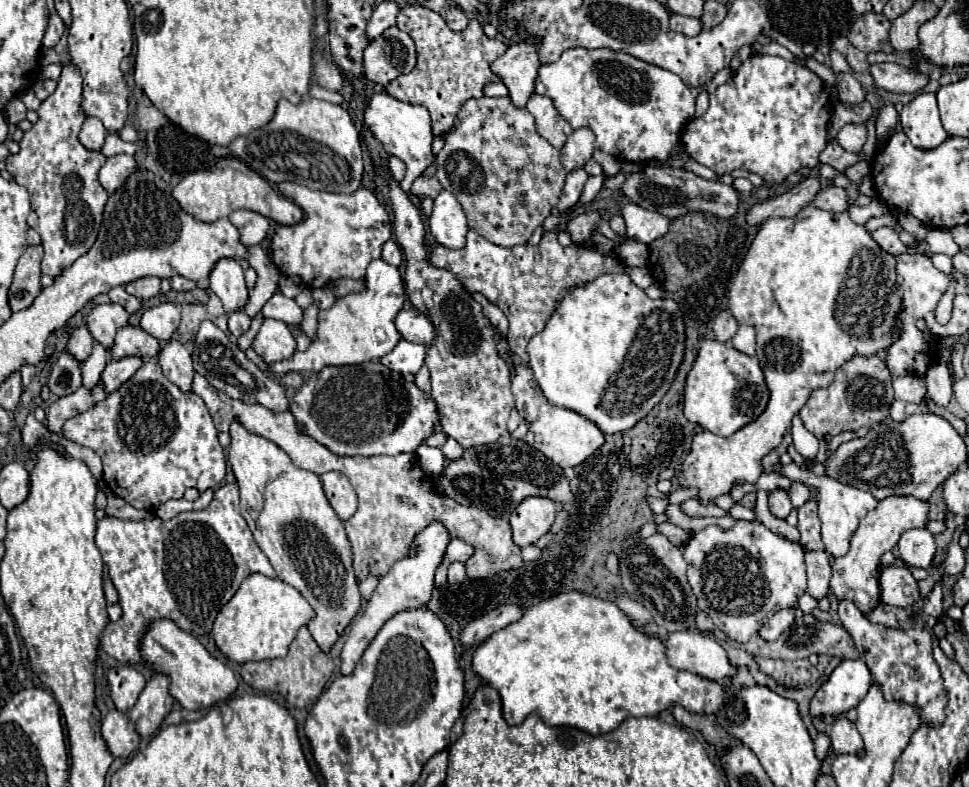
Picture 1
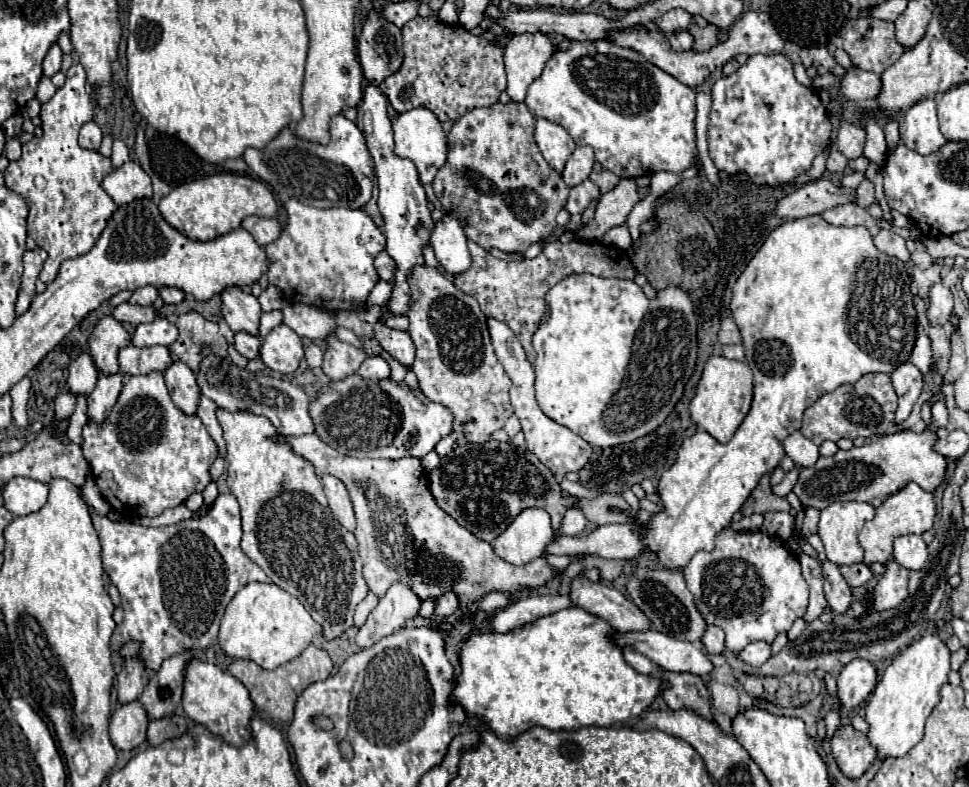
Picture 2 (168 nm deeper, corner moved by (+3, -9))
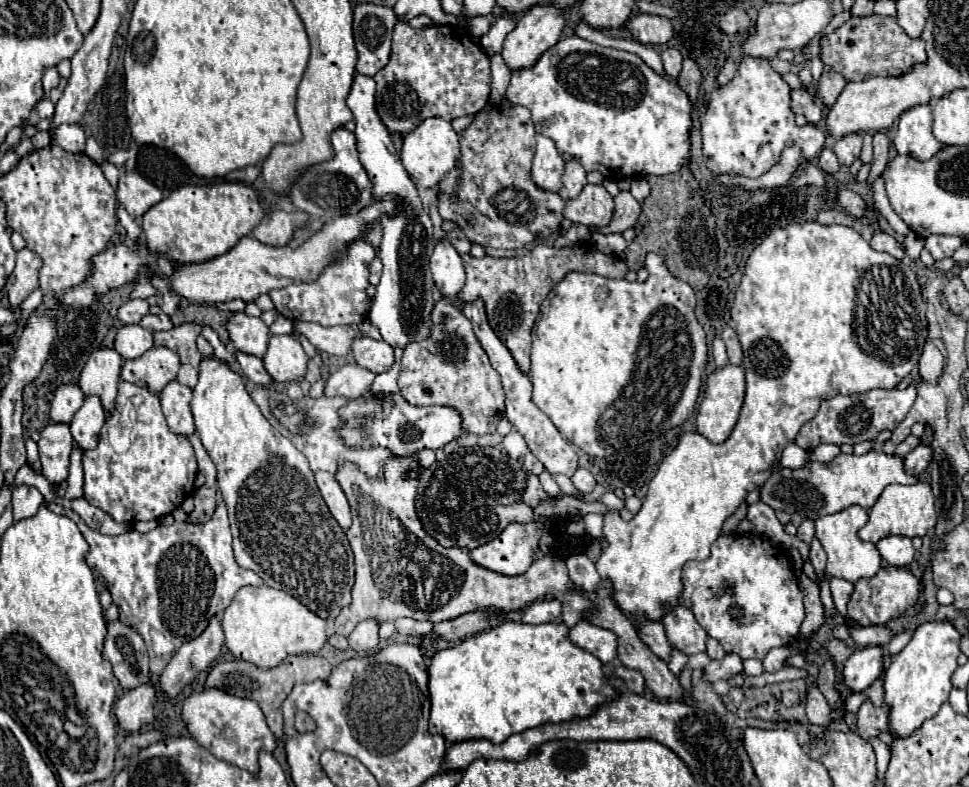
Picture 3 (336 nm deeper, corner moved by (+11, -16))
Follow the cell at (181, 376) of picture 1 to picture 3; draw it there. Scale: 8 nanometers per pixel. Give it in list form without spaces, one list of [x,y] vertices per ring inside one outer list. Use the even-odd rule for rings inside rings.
[[[170,382],[160,394],[162,412],[166,416],[168,428],[174,434],[192,436],[196,432],[192,412],[190,412],[190,396],[192,396],[192,390],[178,382]]]

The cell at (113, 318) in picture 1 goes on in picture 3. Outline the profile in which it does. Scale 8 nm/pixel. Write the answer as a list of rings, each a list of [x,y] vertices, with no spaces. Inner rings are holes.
[[[98,348],[90,354],[86,366],[80,372],[78,388],[84,392],[84,396],[98,396],[106,414],[112,414],[116,408],[114,398],[120,382],[122,362],[122,356],[118,356],[118,352],[112,348]]]

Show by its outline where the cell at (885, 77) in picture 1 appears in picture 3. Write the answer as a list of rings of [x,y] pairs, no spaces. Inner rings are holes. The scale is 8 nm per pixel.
[[[822,72],[818,84],[816,84],[816,92],[818,92],[818,100],[822,100],[824,106],[834,104],[834,100],[838,98],[838,92],[842,92],[842,88],[846,86],[846,80],[838,74],[838,72]]]

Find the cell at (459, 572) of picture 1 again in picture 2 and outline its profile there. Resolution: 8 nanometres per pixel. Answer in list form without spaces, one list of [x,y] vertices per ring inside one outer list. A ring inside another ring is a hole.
[[[446,591],[440,599],[438,599],[438,605],[436,605],[436,611],[434,615],[440,615],[440,617],[446,617],[450,613],[454,613],[458,607],[458,595],[454,591]]]

